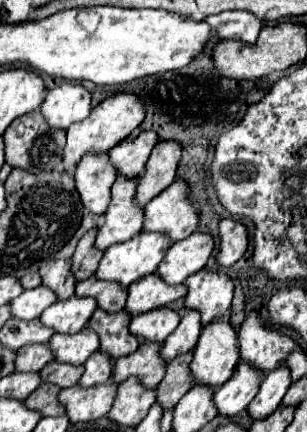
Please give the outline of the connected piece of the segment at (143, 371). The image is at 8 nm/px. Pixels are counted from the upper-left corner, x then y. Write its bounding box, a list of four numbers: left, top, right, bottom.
[111,342,165,388]

